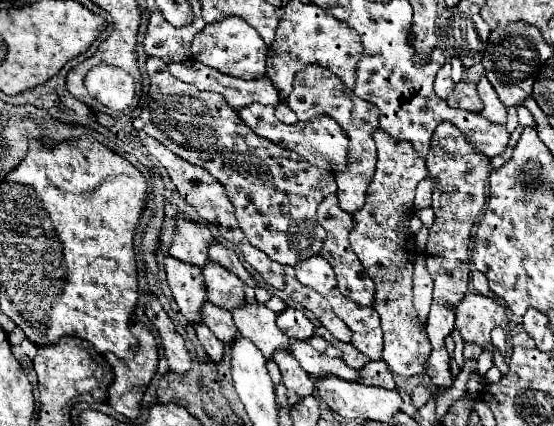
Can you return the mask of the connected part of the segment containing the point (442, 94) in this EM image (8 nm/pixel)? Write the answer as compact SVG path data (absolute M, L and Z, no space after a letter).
M444 63L436 75L436 81L434 81L434 91L440 99L448 99L450 93L454 89L454 81L450 77L450 63Z

